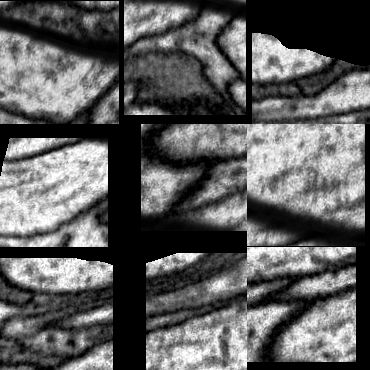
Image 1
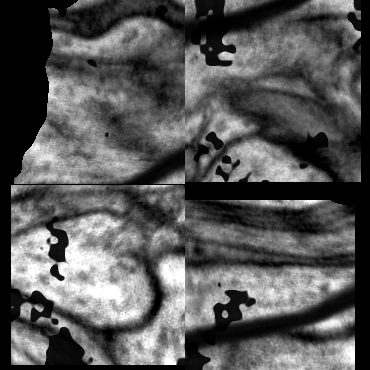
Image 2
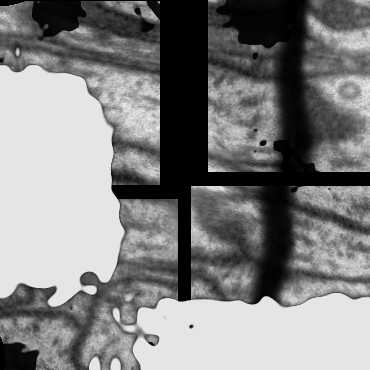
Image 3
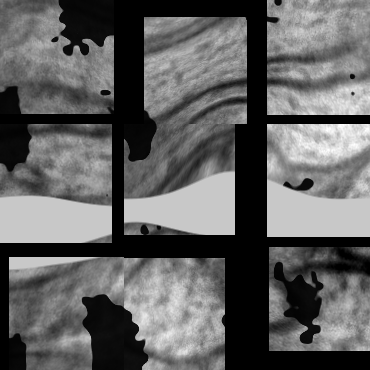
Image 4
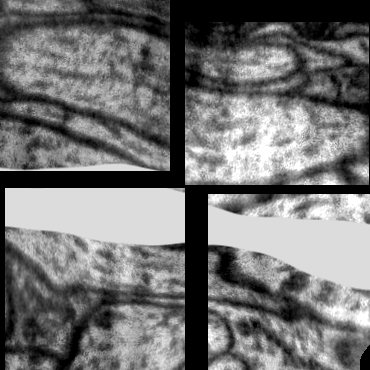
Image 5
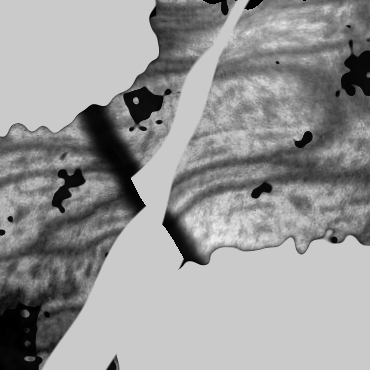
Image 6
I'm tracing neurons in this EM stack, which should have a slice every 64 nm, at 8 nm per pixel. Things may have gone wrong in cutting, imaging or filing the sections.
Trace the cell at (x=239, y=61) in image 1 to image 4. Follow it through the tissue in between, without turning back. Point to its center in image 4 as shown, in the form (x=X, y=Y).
(x=179, y=305)

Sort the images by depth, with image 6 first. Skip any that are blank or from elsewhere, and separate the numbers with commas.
6, 5, 4, 3, 2, 1

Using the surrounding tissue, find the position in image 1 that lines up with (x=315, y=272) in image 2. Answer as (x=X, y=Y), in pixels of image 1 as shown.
(x=215, y=320)

